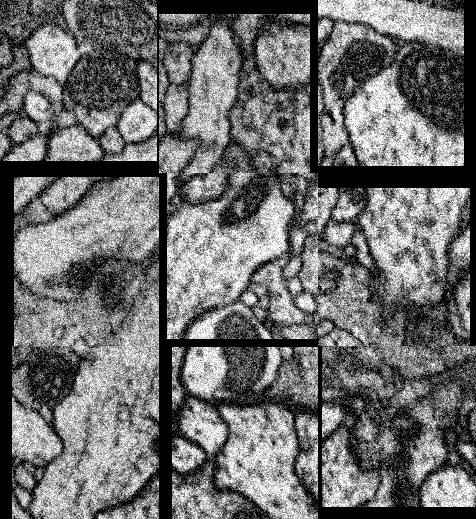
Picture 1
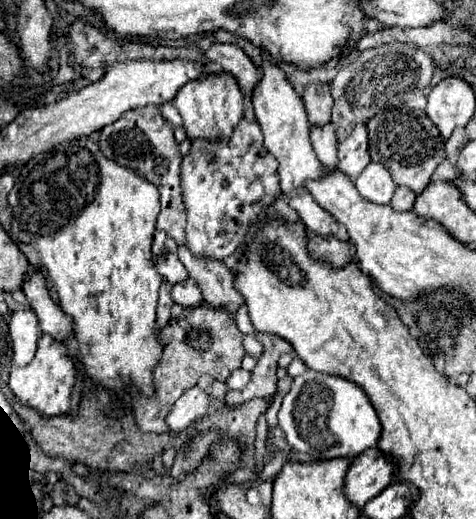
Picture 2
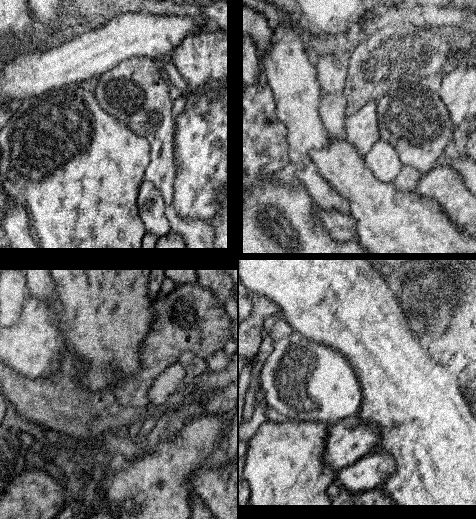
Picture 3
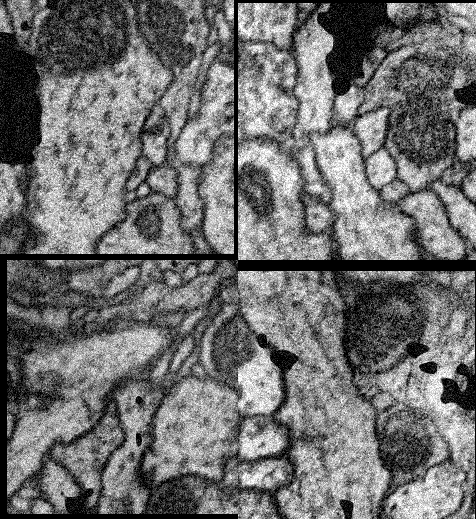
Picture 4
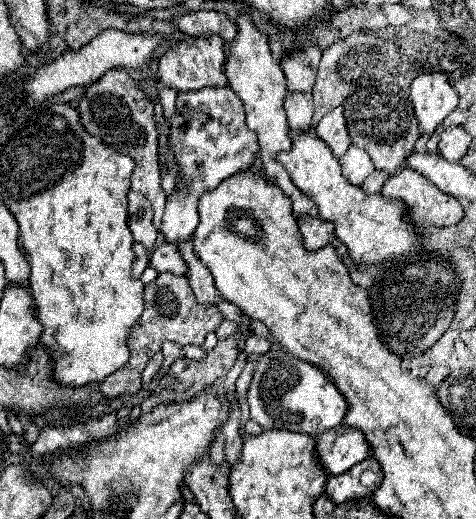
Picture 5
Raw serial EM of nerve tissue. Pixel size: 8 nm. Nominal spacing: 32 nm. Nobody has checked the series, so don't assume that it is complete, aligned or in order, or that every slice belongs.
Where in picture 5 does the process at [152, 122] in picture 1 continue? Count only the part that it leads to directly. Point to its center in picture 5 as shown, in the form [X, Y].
[357, 164]

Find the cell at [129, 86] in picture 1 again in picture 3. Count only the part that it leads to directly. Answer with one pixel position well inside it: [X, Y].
[413, 120]

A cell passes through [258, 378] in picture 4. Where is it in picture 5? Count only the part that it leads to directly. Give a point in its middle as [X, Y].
[285, 394]

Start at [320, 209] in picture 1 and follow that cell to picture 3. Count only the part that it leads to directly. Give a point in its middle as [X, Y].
[199, 237]

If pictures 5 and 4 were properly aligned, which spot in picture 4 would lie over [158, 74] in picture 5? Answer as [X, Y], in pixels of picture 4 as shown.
[224, 5]

